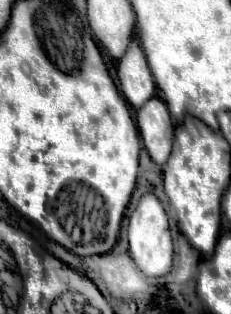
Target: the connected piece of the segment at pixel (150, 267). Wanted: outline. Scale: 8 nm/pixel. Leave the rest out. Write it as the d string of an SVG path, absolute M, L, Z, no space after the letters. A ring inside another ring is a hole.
M144 195L136 207L136 211L130 217L128 225L128 241L130 241L130 255L138 269L148 277L162 277L172 269L172 237L168 229L168 217L164 213L162 203L152 195Z

